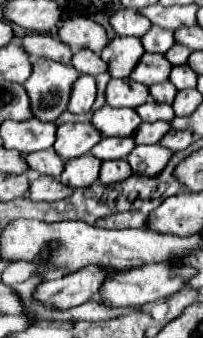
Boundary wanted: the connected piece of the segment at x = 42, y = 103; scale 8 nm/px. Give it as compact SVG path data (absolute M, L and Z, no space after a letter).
M46 58L36 60L30 78L24 82L32 116L42 122L56 122L68 106L74 78L78 78L78 72L72 66Z

